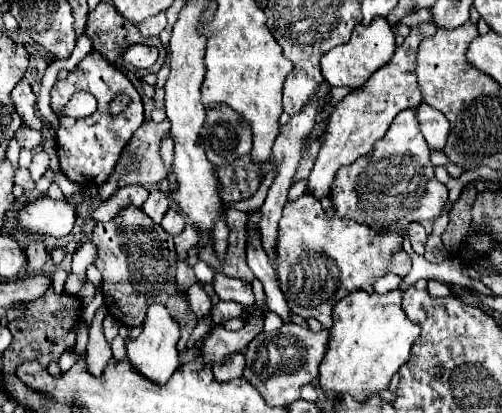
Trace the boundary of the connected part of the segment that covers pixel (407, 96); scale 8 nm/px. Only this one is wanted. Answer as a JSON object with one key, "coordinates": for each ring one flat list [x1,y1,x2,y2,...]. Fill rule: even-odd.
{"coordinates":[[422,22,418,26,412,26,404,44,396,48,390,64,382,66,376,74,370,76,370,80,362,88,350,92,334,106,326,134,324,134,324,144,308,176,308,188,314,192,314,198,322,200,328,196,332,180,340,166,352,164,360,156,366,156,368,152,372,152,374,142,386,134,386,130,390,128,398,112,406,108,416,108,422,102,422,94,416,82,416,52,418,52,418,44,424,38,434,36,436,30,438,28,432,22]]}

